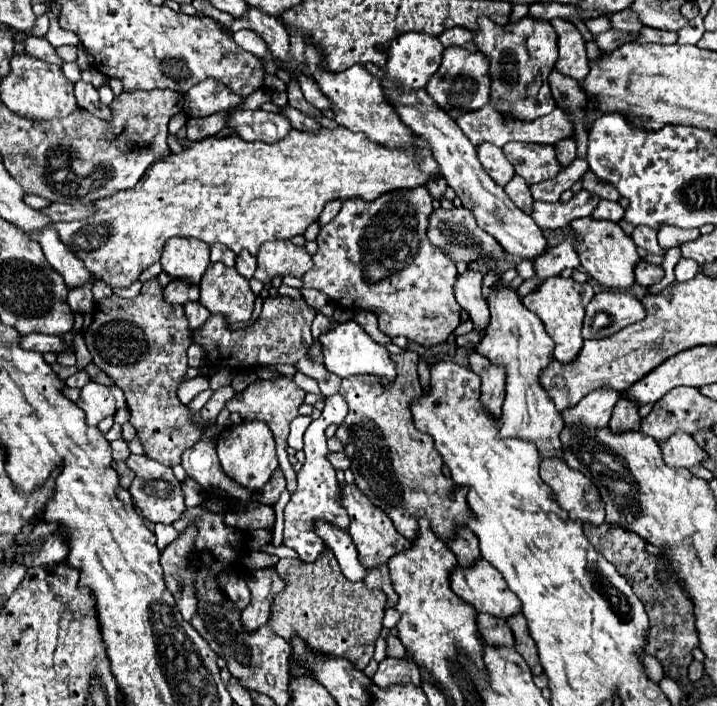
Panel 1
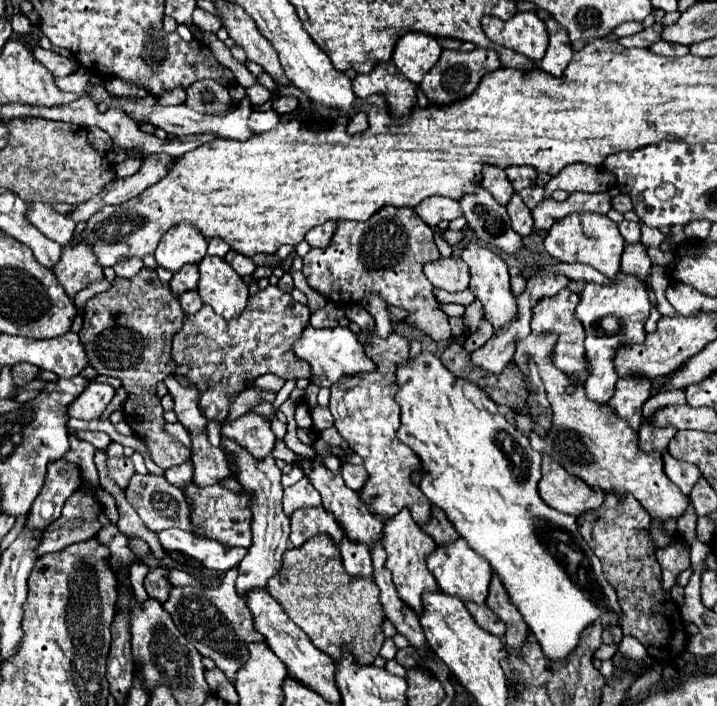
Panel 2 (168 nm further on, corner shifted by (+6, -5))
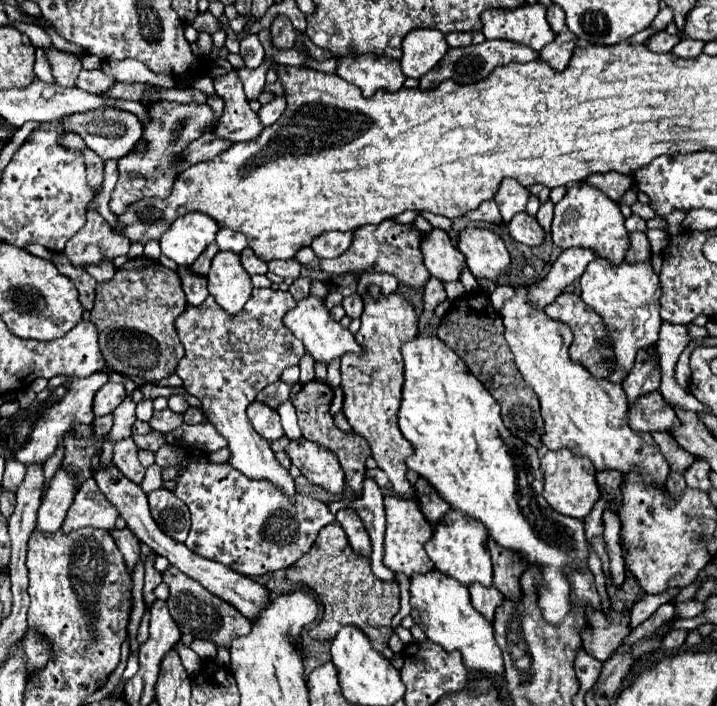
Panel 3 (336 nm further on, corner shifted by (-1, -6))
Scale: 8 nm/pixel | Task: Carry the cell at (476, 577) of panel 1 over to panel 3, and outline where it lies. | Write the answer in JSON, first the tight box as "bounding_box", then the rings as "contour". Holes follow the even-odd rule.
{"bounding_box":[424,510,492,586],"contour":[[[450,510],[444,522],[434,528],[434,536],[424,548],[430,560],[434,562],[436,570],[440,570],[442,574],[456,578],[464,586],[470,586],[474,582],[482,586],[492,586],[492,558],[484,524],[476,524],[476,520],[466,520],[466,516],[460,516],[460,512]]]}

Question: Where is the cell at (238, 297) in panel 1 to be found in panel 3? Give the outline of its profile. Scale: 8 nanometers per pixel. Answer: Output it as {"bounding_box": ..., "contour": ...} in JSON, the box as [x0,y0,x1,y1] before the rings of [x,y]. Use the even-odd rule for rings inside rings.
{"bounding_box":[208,252,252,312],"contour":[[[218,252],[208,272],[208,292],[216,304],[226,312],[242,312],[246,300],[252,294],[252,282],[248,272],[240,264],[240,256],[234,252]]]}

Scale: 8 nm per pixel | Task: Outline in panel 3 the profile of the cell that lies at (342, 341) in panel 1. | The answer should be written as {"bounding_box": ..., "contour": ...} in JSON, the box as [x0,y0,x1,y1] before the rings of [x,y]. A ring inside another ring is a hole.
{"bounding_box":[284,296,364,366],"contour":[[[308,296],[306,300],[298,302],[298,306],[284,316],[284,326],[304,344],[306,352],[314,358],[314,362],[322,362],[328,366],[332,360],[342,358],[348,352],[364,354],[364,348],[354,340],[354,334],[348,328],[344,328],[340,322],[334,322],[330,318],[330,312],[322,306],[320,298]]]}

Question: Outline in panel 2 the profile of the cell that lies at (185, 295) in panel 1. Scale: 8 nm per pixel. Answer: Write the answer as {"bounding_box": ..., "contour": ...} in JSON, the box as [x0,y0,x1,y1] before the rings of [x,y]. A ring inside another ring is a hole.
{"bounding_box":[169,265,199,297],"contour":[[[189,265],[189,267],[181,269],[181,271],[177,271],[173,275],[173,279],[169,281],[169,285],[171,285],[171,291],[179,297],[185,291],[197,289],[197,281],[199,281],[199,267],[197,265]]]}

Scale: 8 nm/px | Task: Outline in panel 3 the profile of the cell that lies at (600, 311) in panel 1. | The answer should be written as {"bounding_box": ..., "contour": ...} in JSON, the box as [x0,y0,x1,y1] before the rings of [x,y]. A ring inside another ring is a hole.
{"bounding_box":[580,260,660,384],"contour":[[[592,260],[580,278],[582,300],[588,308],[596,310],[598,316],[606,324],[606,336],[602,340],[608,342],[612,350],[614,368],[608,376],[610,382],[622,384],[622,380],[632,370],[636,352],[640,348],[648,348],[656,344],[660,332],[660,280],[654,274],[650,262],[648,264],[620,264],[612,268],[608,260]]]}

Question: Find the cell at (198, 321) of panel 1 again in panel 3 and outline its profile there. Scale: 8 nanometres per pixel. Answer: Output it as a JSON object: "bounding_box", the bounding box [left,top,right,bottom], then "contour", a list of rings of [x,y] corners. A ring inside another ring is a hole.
{"bounding_box":[178,268,208,306],"contour":[[[180,268],[178,270],[180,278],[182,278],[182,288],[186,292],[188,304],[190,306],[198,306],[208,298],[208,288],[206,288],[206,278],[204,276],[192,276],[192,272],[188,272],[188,268]]]}

